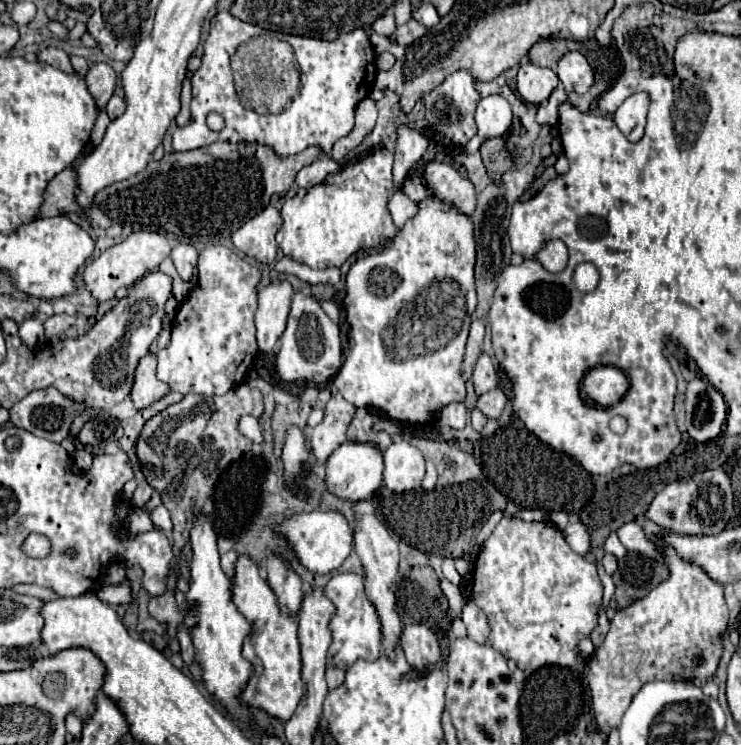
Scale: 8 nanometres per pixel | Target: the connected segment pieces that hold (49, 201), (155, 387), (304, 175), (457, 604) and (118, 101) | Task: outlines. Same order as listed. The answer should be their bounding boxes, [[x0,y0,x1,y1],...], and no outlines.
[[36,169,80,219],[132,355,170,411],[296,159,342,187],[440,579,464,613],[106,95,126,119]]

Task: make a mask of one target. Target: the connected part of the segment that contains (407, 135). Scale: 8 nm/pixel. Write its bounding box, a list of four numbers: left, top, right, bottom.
[394,125,428,189]

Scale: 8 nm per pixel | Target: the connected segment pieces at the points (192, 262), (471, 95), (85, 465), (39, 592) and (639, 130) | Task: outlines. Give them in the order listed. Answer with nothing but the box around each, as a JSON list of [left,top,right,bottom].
[[172,245,198,281],[424,69,482,145],[73,449,93,470],[12,585,58,599],[614,91,650,141]]

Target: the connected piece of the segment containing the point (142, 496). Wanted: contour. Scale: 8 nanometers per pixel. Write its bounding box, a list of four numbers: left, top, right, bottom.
[134,481,154,507]

